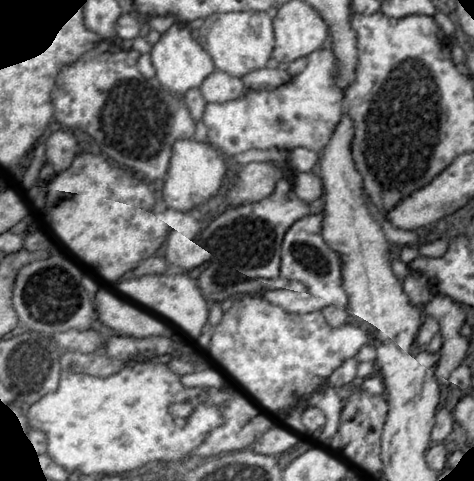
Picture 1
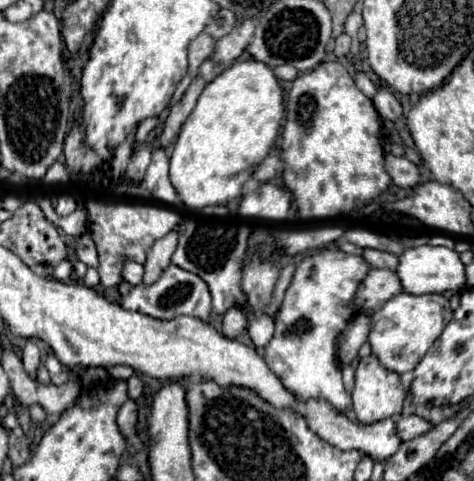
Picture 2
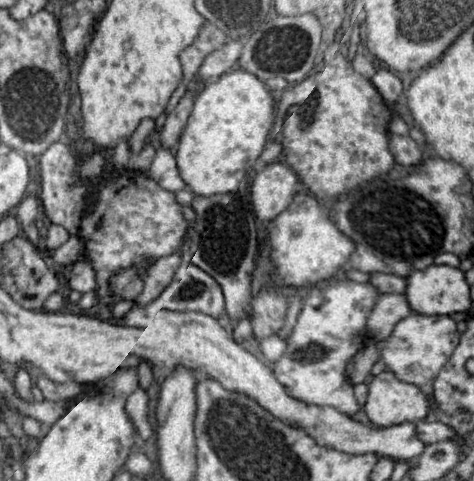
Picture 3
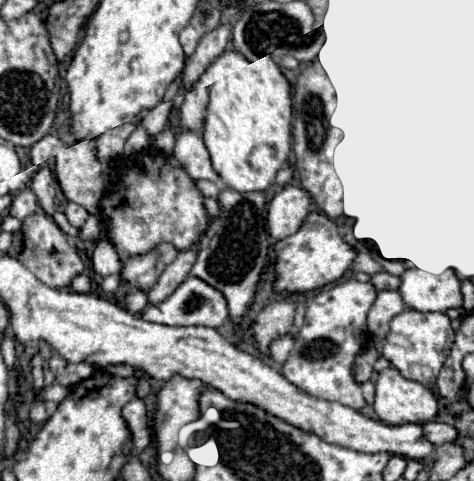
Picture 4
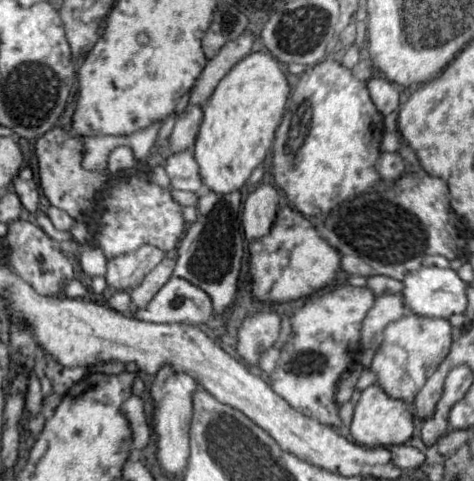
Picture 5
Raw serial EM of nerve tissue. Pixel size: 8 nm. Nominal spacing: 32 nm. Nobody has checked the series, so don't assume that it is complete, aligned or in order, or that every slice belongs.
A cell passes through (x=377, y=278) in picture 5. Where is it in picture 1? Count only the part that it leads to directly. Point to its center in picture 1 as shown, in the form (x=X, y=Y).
(x=195, y=103)

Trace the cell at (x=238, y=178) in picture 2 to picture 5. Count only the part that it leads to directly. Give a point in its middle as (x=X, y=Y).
(x=241, y=120)

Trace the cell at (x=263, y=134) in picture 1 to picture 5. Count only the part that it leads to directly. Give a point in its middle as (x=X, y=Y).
(x=322, y=349)

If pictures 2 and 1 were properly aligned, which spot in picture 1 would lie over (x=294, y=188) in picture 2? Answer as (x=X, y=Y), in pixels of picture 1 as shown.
(x=162, y=235)

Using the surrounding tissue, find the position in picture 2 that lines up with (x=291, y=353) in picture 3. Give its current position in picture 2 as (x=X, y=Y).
(x=281, y=333)

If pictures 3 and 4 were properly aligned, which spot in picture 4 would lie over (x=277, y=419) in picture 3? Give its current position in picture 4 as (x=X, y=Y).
(x=285, y=419)

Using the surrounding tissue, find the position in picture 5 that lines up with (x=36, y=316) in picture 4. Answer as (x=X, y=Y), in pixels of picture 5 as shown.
(x=30, y=323)

